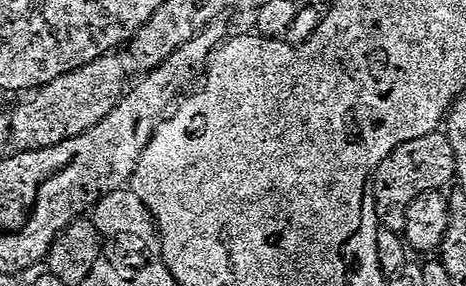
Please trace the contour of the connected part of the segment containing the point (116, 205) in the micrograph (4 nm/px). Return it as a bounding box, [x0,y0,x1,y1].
[92,188,162,270]

